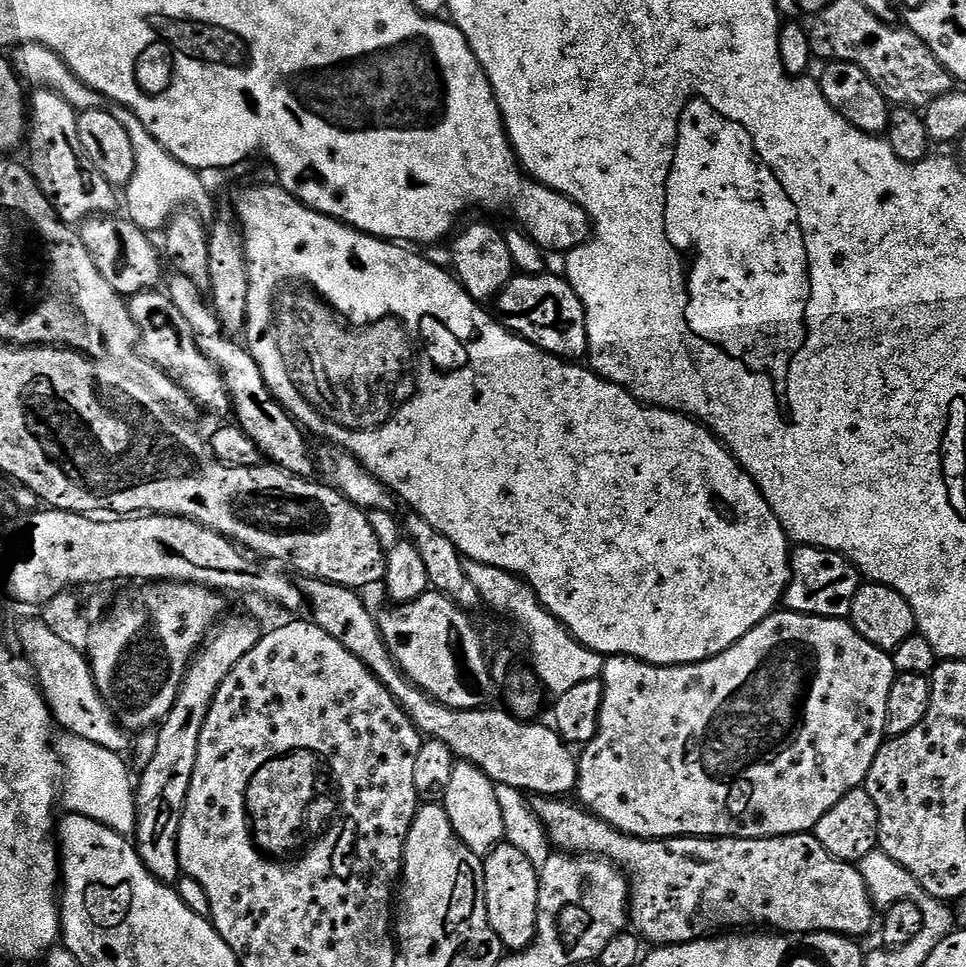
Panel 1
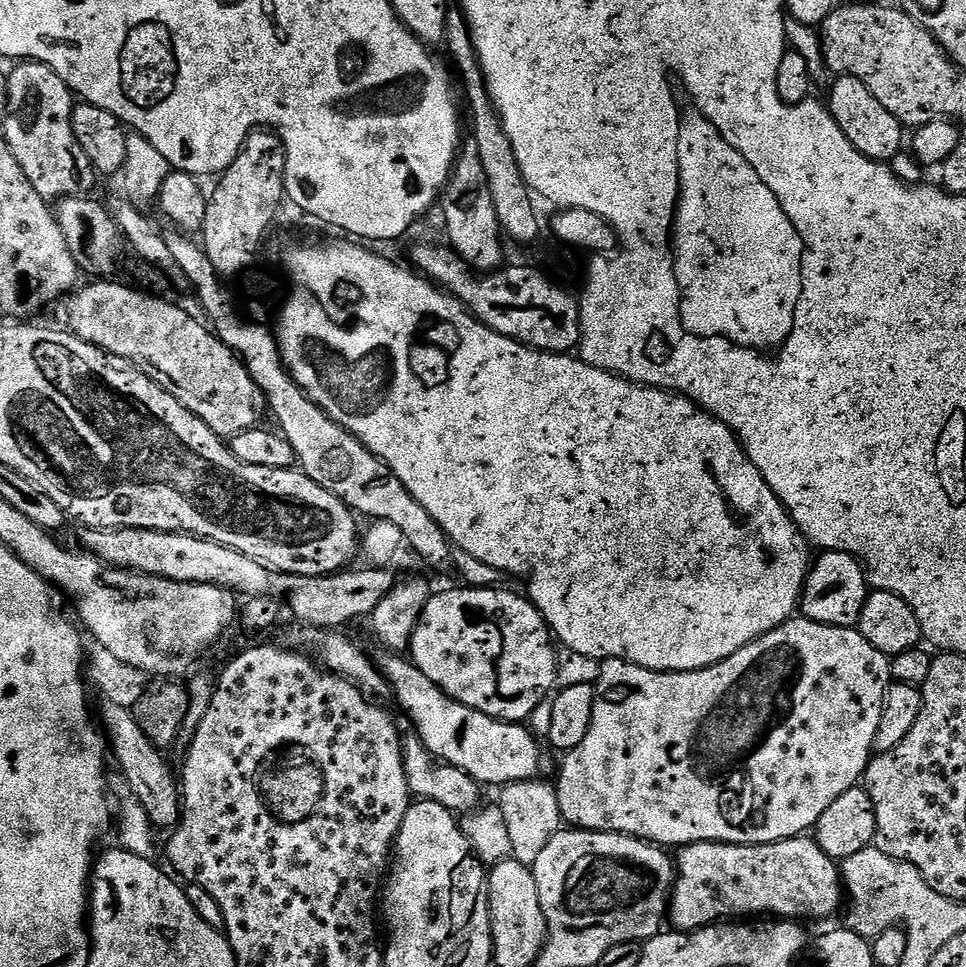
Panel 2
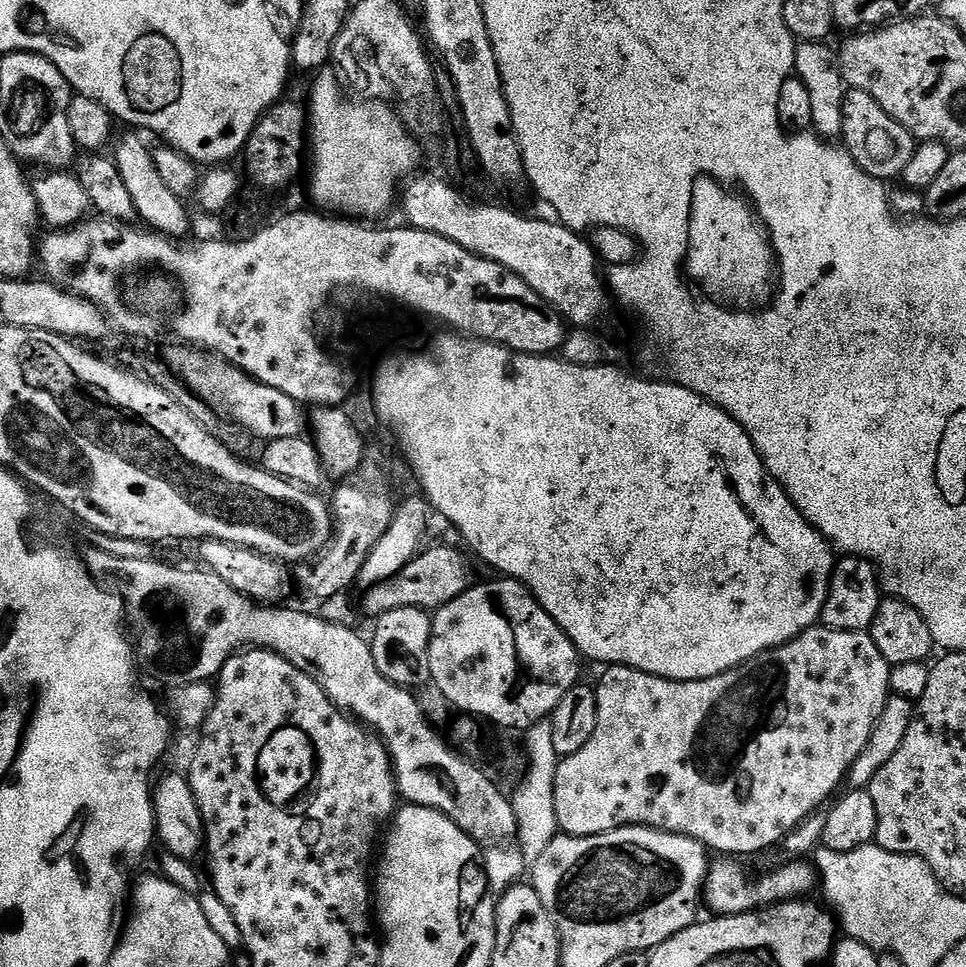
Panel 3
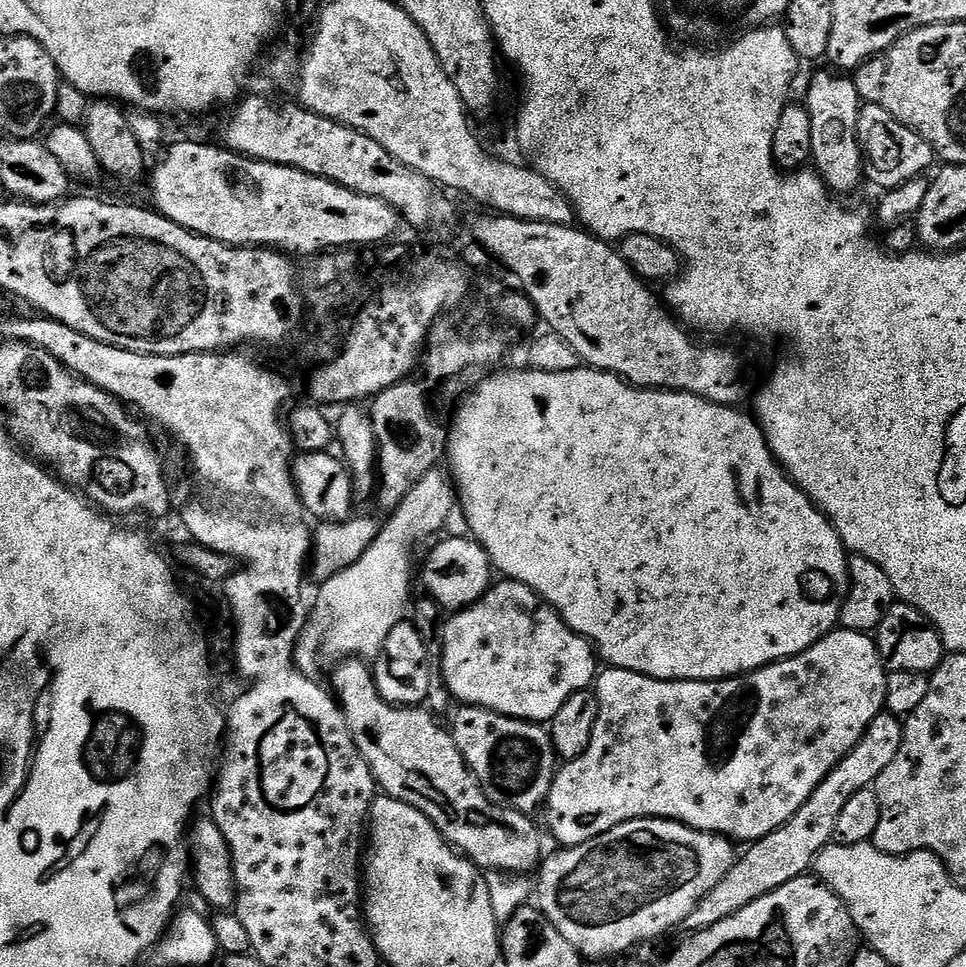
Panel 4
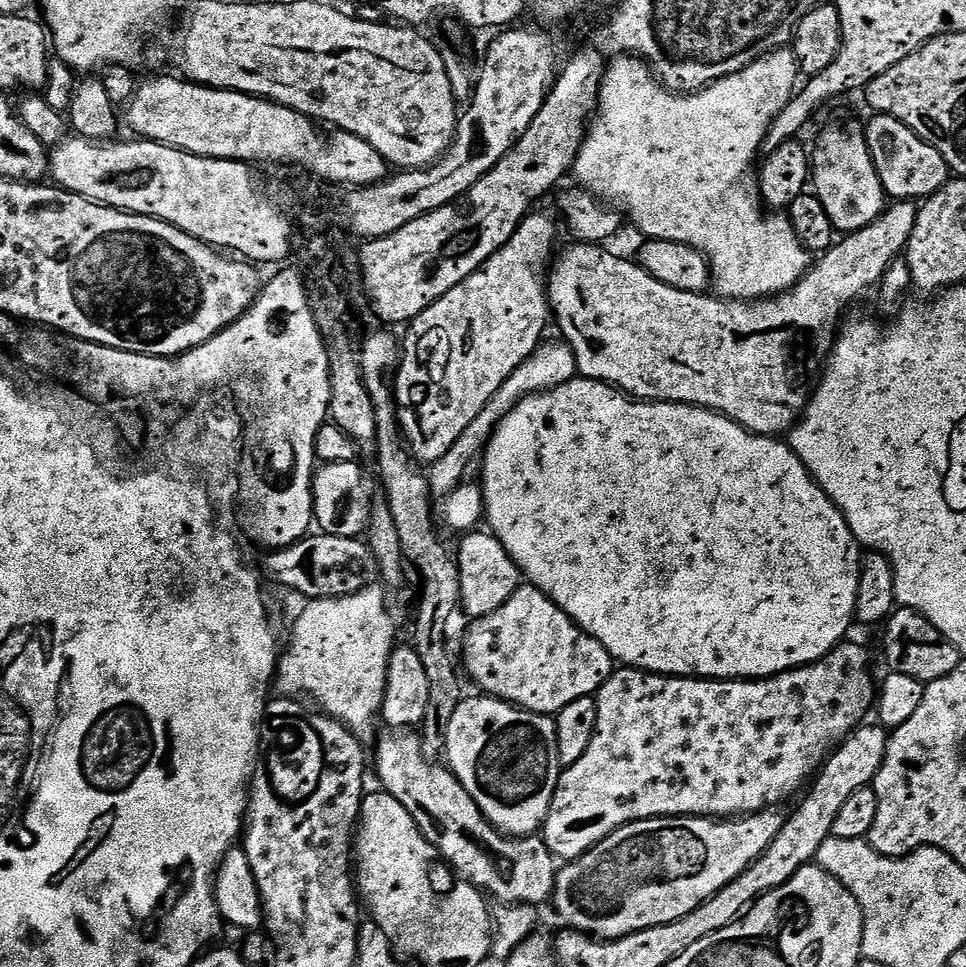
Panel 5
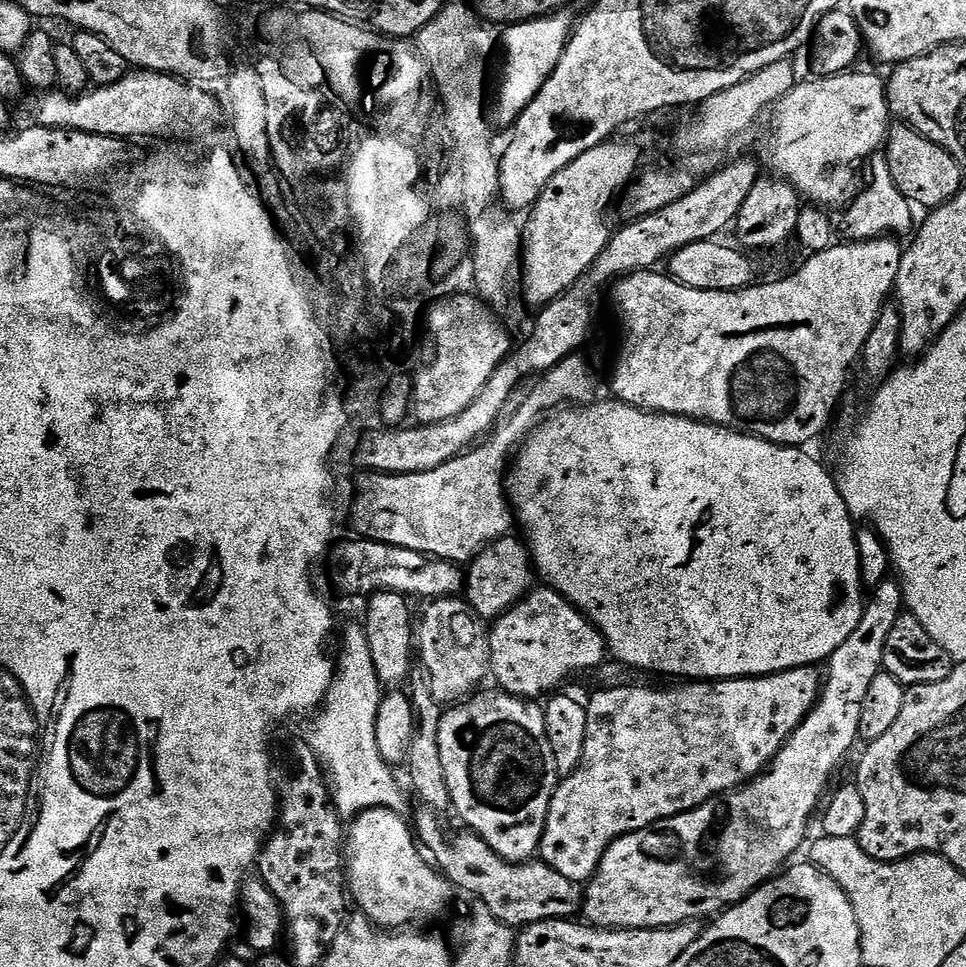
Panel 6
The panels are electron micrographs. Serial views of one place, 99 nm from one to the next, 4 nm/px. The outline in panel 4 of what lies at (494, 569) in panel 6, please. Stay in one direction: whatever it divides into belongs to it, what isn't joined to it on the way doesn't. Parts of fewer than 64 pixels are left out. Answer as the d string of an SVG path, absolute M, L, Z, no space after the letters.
M452 536L449 540L434 545L432 553L424 560L424 586L428 590L427 595L448 614L455 614L478 603L494 583L492 559L480 543L464 536Z

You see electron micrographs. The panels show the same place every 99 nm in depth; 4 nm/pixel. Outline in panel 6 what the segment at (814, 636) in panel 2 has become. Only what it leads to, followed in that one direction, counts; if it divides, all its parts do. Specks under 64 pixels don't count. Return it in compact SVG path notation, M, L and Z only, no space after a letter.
M815 667L791 668L785 672L775 672L773 676L749 676L738 680L714 680L711 682L680 682L677 688L640 688L639 683L621 684L619 686L604 686L592 696L592 701L587 701L586 707L588 717L586 718L586 746L582 750L582 762L569 776L563 777L557 783L556 793L552 795L550 810L546 818L544 833L540 839L538 856L545 864L549 864L562 878L572 881L580 886L591 880L596 873L600 859L604 856L604 851L610 847L614 841L624 836L627 832L637 832L643 828L651 828L660 820L665 820L667 816L677 816L683 812L689 812L691 808L712 800L716 796L721 796L724 792L729 792L732 788L739 788L741 784L756 779L761 772L767 769L768 765L776 759L776 755L784 748L784 743L791 738L794 730L802 721L812 713L816 707L816 701L820 698L822 691L821 673L816 673Z

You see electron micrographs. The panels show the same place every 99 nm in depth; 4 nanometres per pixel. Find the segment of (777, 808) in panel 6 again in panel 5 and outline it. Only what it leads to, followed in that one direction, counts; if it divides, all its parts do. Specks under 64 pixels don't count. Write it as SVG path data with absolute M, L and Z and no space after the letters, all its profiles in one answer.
M765 810L754 812L750 816L741 816L739 818L709 818L706 816L662 816L654 820L635 820L632 824L622 826L618 830L611 832L602 842L594 845L589 852L582 854L576 860L567 861L556 873L556 889L552 892L551 903L556 904L556 912L565 920L569 929L578 932L587 932L593 938L602 940L619 940L622 936L629 936L635 932L641 932L654 926L662 926L666 922L681 920L690 910L694 910L702 902L712 899L712 896L718 890L722 890L738 874L742 874L759 858L778 838L778 830L782 830L786 816L780 813L780 810Z

